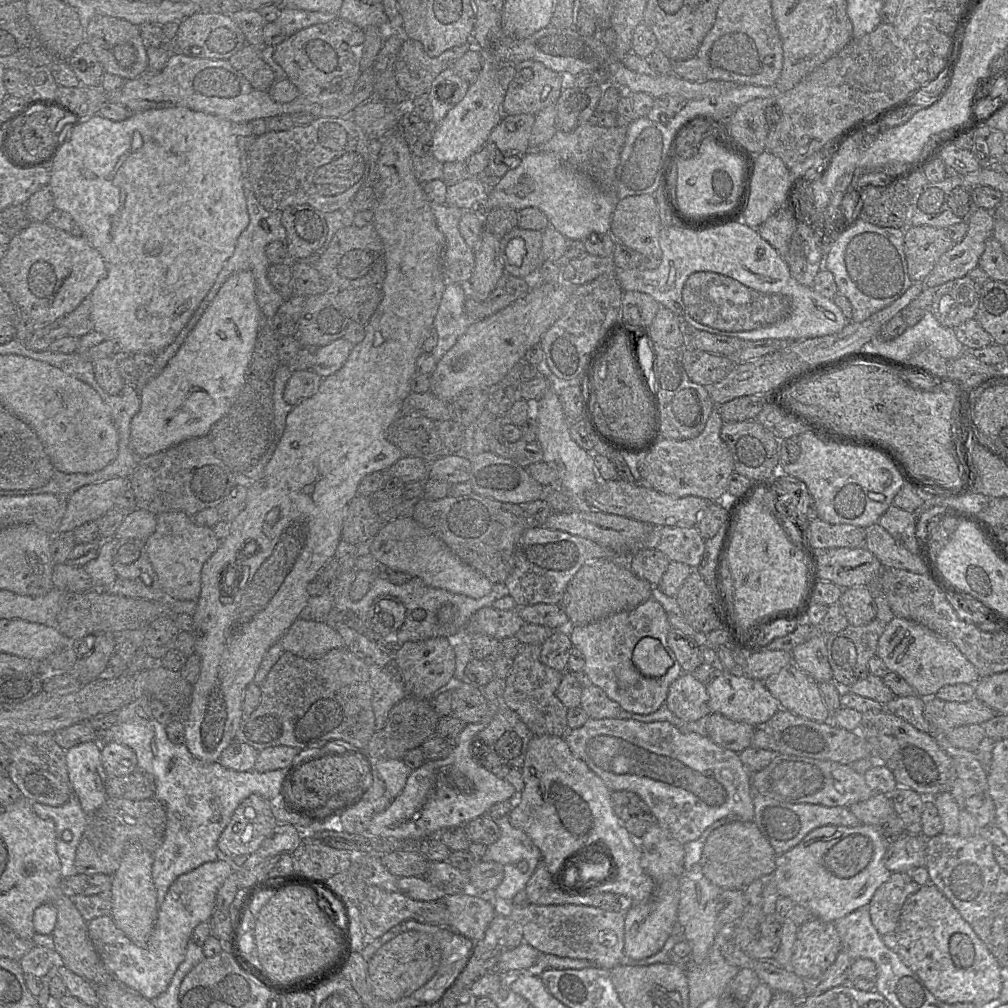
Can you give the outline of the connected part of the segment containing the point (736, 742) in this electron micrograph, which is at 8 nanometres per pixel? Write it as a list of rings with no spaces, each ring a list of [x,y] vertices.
[[[711,713],[707,720],[707,736],[717,745],[740,753],[751,745],[755,726]]]

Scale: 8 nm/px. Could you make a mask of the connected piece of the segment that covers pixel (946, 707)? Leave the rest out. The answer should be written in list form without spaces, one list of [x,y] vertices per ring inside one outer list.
[[[976,696],[968,702],[944,701],[938,697],[926,699],[924,718],[934,732],[947,733],[963,725],[984,724],[998,713]]]

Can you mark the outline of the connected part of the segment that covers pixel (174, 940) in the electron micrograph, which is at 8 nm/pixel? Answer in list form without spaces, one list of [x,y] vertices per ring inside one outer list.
[[[216,859],[178,876],[169,887],[164,902],[144,948],[133,944],[114,923],[111,915],[87,922],[88,935],[104,966],[115,978],[148,1000],[153,1000],[168,988],[176,970],[184,961],[193,930],[201,922],[208,922],[215,908],[218,890],[234,873],[227,862]]]

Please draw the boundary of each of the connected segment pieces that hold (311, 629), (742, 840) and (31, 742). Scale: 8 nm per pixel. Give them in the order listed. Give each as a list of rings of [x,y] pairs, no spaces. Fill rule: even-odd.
[[[296,619],[280,637],[283,651],[306,659],[318,659],[336,648],[345,648],[339,632],[322,621]]]
[[[731,821],[712,831],[700,846],[699,856],[701,870],[711,883],[721,890],[744,890],[754,880],[767,879],[773,874],[777,854],[753,821]]]
[[[52,734],[22,735],[22,743],[15,750],[10,750],[8,778],[18,787],[23,798],[49,806],[61,806],[70,798],[72,787],[66,765],[66,751],[54,740]]]

